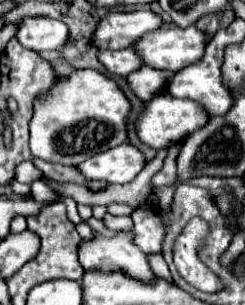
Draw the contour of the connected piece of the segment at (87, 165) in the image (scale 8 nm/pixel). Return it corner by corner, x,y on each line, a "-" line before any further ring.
120,144
84,160
82,164
78,164
78,168
90,180
106,180
108,184
128,184
140,174
144,164
146,158
136,146

